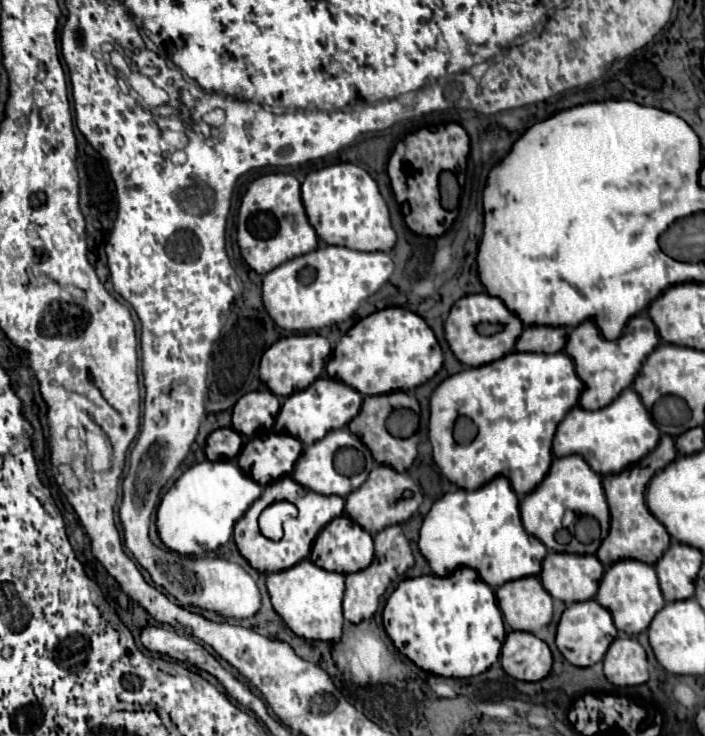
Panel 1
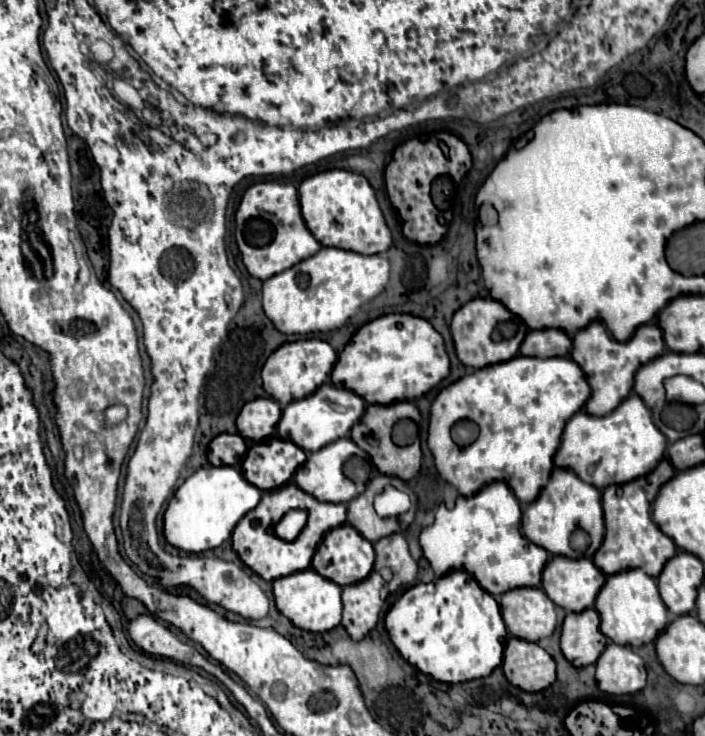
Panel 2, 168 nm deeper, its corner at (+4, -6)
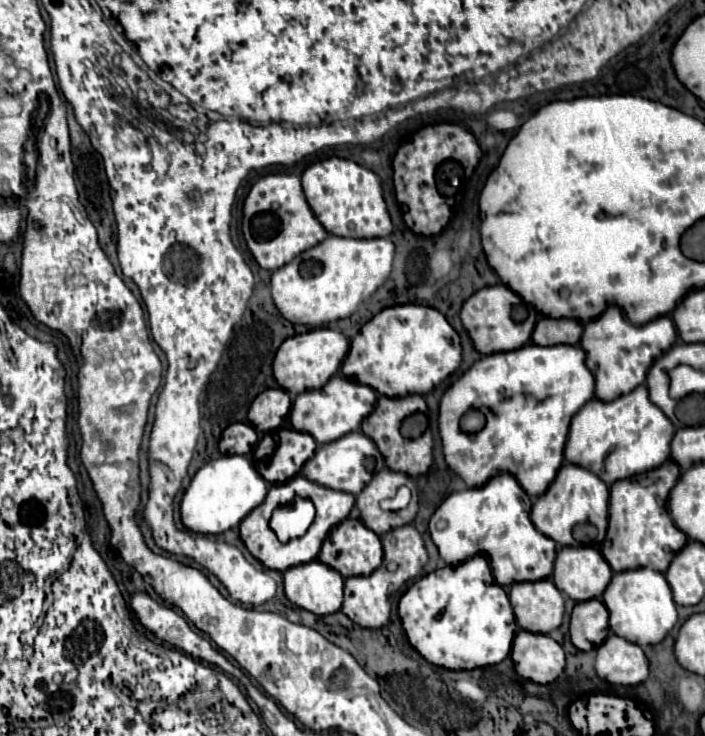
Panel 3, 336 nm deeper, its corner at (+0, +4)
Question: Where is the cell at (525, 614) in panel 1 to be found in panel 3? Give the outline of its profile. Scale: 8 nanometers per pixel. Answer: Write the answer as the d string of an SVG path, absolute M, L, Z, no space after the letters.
M552 580L514 584L508 596L520 628L548 634L562 624L564 598Z

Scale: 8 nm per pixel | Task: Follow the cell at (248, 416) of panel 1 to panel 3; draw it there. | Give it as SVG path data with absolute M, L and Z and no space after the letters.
M270 388L266 392L260 392L254 398L248 410L248 420L256 430L268 432L268 430L280 428L286 422L290 414L290 406L292 406L292 400L286 390Z

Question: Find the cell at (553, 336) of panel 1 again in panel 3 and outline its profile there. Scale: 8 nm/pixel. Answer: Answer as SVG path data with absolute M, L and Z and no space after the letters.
M540 318L534 332L532 342L538 346L554 346L554 344L578 344L582 336L582 324L570 318Z

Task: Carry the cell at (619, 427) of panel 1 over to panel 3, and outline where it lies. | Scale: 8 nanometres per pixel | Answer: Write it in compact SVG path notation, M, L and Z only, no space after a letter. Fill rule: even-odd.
M640 384L634 392L612 402L592 398L574 416L566 442L566 460L594 472L608 486L648 470L658 468L670 456L670 442L674 436L672 422L664 412L650 402L648 388ZM612 448L612 450L610 450Z

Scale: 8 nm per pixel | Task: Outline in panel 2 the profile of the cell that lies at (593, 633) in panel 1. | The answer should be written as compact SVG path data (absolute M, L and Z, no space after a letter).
M594 608L566 614L560 634L560 648L572 666L584 668L588 664L596 664L606 644L608 638L600 630L600 618Z

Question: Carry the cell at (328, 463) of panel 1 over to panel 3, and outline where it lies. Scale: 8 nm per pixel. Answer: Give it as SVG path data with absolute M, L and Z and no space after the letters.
M350 432L330 444L318 446L318 452L314 452L314 456L304 464L302 472L308 480L320 486L350 492L358 496L358 492L362 492L362 488L372 480L376 472L376 456L378 456L378 448L366 434Z

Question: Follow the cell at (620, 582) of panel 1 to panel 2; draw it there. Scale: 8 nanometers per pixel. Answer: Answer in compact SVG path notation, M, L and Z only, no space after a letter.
M630 568L608 576L606 584L602 586L596 598L594 608L600 614L602 634L606 634L614 644L620 644L620 646L638 648L642 644L648 644L656 640L656 636L668 624L668 610L658 594L656 580L638 568Z

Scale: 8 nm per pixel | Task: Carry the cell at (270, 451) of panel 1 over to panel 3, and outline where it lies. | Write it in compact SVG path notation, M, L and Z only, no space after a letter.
M278 428L262 436L254 450L254 466L268 482L292 480L304 462L314 454L316 440L294 428Z

